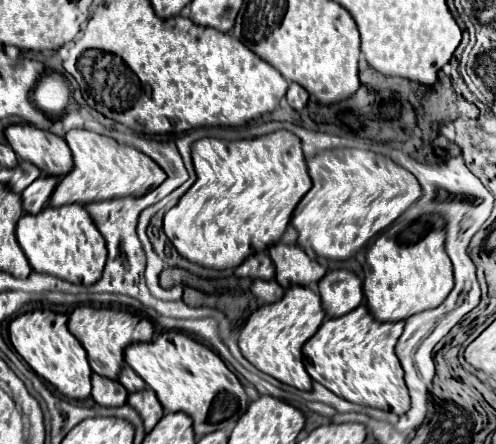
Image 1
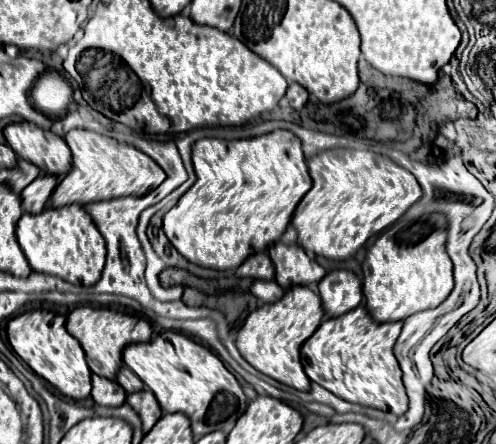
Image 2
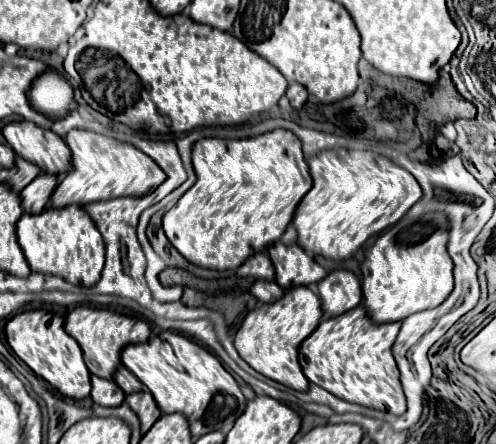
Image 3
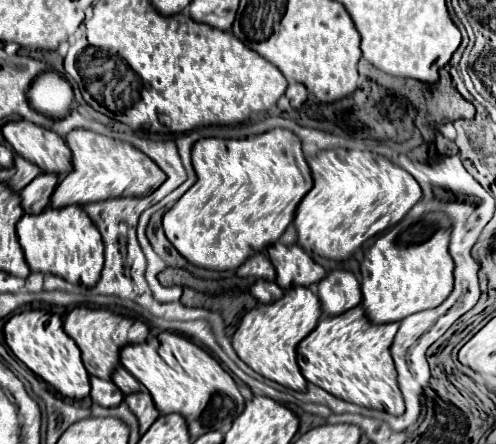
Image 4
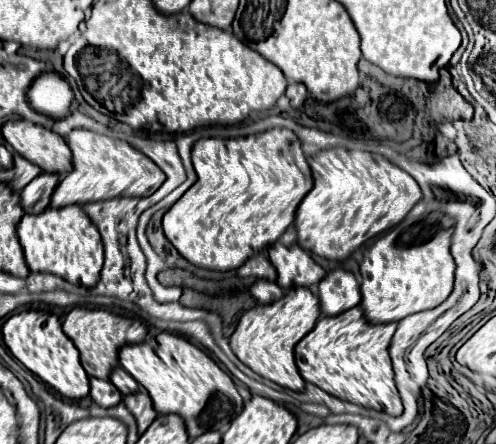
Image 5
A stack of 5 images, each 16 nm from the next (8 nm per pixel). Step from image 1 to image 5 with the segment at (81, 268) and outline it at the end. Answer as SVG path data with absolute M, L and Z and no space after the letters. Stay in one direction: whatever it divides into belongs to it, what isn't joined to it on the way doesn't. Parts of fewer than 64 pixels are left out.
M80 206L46 208L38 216L24 214L18 222L18 238L30 272L48 272L72 284L96 286L104 262L104 246L98 228Z

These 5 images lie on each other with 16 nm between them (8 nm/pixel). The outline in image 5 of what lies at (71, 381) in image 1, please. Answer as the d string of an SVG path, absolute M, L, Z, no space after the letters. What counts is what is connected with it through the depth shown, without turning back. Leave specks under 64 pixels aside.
M40 310L14 314L2 326L2 340L6 348L12 352L12 356L24 364L24 368L28 368L34 376L52 386L64 398L80 400L88 396L88 376L80 364L74 344L68 340L68 336L64 336L58 316Z

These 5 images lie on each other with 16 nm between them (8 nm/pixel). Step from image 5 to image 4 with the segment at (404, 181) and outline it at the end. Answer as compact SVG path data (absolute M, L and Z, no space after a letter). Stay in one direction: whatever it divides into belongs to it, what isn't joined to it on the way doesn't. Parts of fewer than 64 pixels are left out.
M330 148L308 158L308 164L314 188L296 210L298 244L330 260L350 258L366 240L396 226L422 198L418 182L406 170L374 152Z

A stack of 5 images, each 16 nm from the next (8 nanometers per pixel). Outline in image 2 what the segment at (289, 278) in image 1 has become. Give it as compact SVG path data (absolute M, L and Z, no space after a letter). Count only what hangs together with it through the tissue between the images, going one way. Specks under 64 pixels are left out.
M276 242L270 246L270 258L276 268L276 282L286 290L290 286L308 286L320 282L326 276L326 270L312 260L298 244L286 246Z

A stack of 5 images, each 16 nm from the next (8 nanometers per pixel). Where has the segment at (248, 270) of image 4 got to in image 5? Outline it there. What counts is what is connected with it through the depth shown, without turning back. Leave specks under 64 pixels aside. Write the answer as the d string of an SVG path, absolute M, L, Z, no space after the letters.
M256 254L256 256L248 258L238 268L238 276L242 276L242 278L254 276L254 278L264 278L264 280L276 280L276 270L270 264L270 260L268 260L266 254Z

